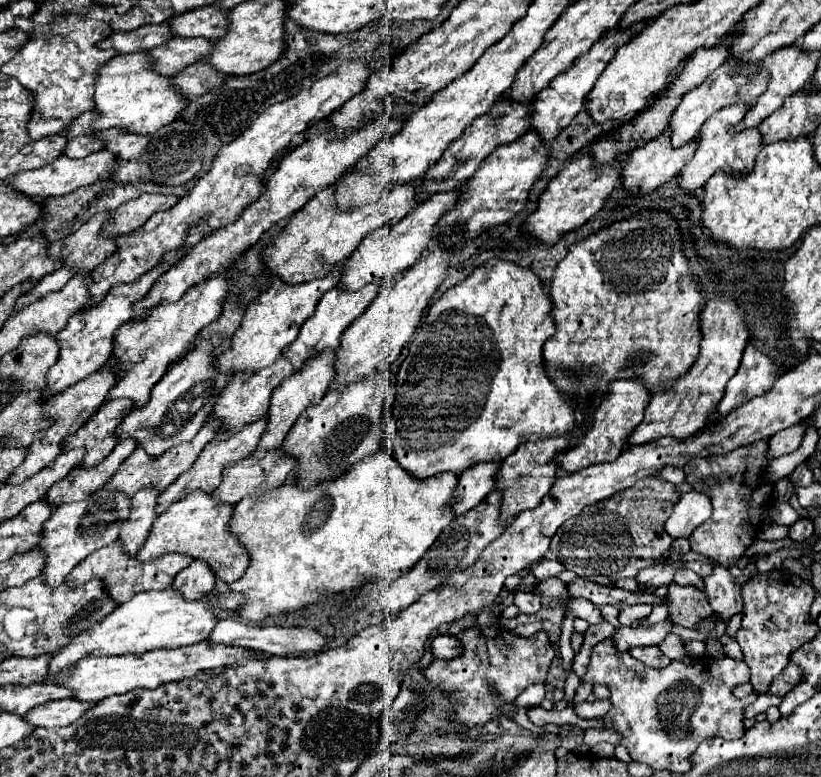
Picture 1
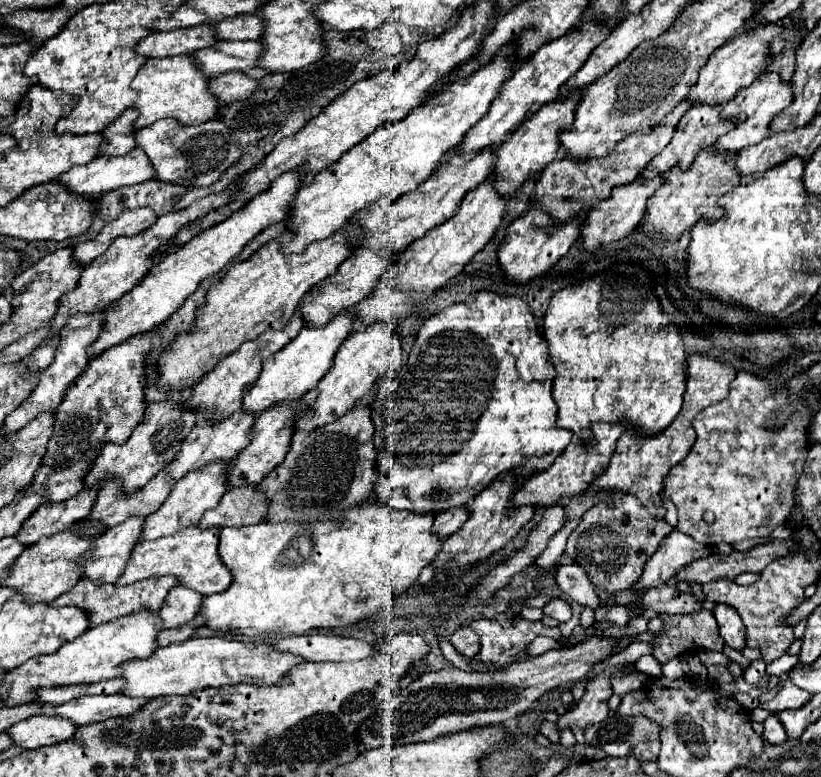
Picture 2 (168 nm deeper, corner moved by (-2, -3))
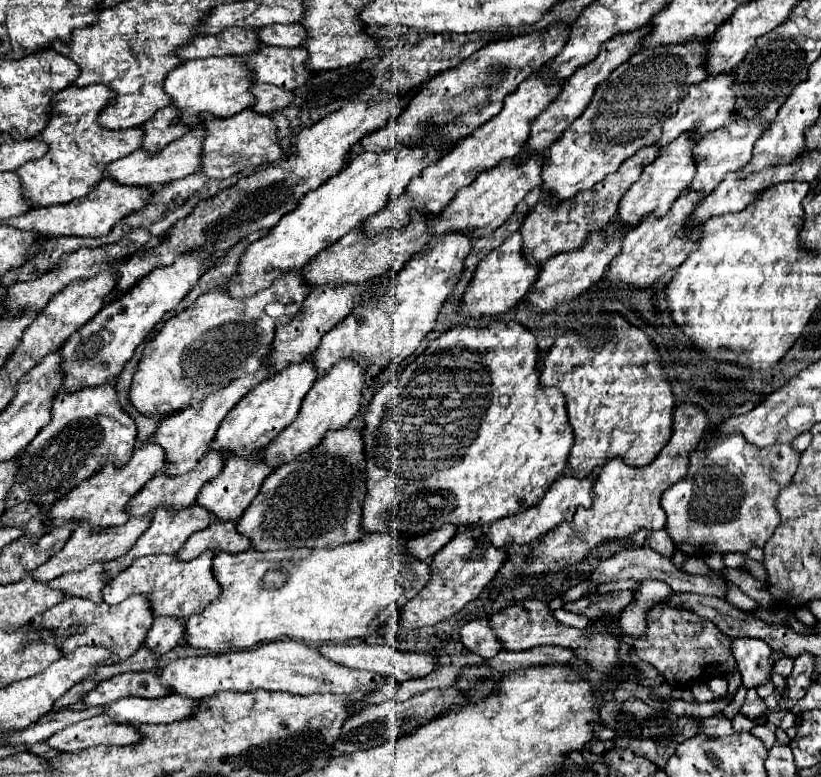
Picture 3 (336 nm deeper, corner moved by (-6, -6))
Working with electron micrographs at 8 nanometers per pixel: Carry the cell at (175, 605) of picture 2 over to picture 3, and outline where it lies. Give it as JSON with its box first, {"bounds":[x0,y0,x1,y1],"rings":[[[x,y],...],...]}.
{"bounds":[145,615,185,655],"rings":[[[161,615],[161,617],[155,617],[153,627],[147,633],[145,645],[151,647],[155,655],[163,655],[183,639],[183,633],[185,633],[185,623],[181,619]]]}

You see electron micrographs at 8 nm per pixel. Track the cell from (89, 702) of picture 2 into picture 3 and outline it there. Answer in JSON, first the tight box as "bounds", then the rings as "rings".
{"bounds":[101,693,197,727],"rings":[[[173,693],[159,699],[123,697],[101,705],[101,713],[111,717],[115,723],[137,727],[141,723],[173,723],[179,719],[187,719],[195,705],[197,701]]]}

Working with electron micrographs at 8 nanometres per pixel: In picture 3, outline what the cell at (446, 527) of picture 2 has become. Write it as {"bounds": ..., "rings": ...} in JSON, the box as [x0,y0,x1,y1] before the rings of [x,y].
{"bounds":[407,523,459,561],"rings":[[[445,523],[441,529],[435,529],[435,531],[429,531],[425,535],[417,535],[413,537],[409,543],[407,543],[407,553],[409,557],[415,557],[415,559],[423,559],[423,561],[429,561],[429,557],[433,557],[441,547],[445,547],[451,537],[457,533],[459,527],[451,525],[451,523]]]}

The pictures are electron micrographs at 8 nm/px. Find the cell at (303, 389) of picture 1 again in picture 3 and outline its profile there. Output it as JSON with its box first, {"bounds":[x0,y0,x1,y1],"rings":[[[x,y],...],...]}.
{"bounds":[197,453,273,519],"rings":[[[231,453],[227,457],[223,473],[219,473],[217,479],[213,479],[211,483],[207,483],[207,487],[203,487],[203,491],[197,495],[197,503],[207,507],[217,519],[239,519],[243,511],[249,507],[249,503],[255,499],[255,495],[259,493],[263,481],[271,473],[273,473],[273,467],[263,463],[261,455],[241,457],[241,455]]]}

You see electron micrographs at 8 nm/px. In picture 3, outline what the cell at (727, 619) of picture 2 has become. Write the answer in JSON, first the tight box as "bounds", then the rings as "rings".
{"bounds":[731,637,771,687],"rings":[[[735,637],[731,639],[731,651],[737,661],[737,669],[741,671],[743,685],[759,687],[771,675],[771,647],[761,639],[751,637]]]}

